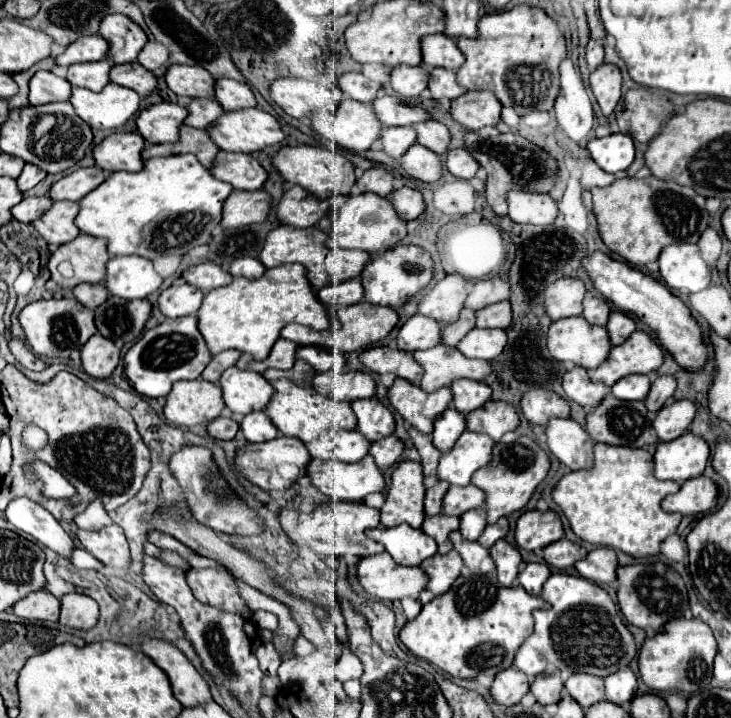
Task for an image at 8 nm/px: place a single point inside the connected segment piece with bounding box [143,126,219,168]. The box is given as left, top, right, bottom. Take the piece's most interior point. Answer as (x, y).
(198, 142)

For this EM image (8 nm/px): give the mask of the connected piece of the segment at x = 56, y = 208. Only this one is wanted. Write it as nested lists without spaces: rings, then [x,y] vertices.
[[[69,200],[55,202],[47,210],[47,214],[43,214],[39,220],[33,222],[33,226],[47,240],[47,244],[61,246],[79,236],[79,228],[73,222],[77,212],[79,212],[77,202],[69,202]]]

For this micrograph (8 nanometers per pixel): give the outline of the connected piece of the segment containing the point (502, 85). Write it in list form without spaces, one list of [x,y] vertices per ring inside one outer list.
[[[519,4],[513,10],[487,14],[479,22],[479,36],[461,36],[457,46],[467,58],[457,72],[457,80],[461,80],[467,90],[491,90],[503,106],[511,106],[519,114],[531,110],[549,112],[553,108],[561,90],[559,64],[567,58],[567,42],[559,24],[549,18],[545,10]]]

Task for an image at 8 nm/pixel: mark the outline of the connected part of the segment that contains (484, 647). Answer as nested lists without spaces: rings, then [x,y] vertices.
[[[461,574],[449,592],[433,598],[429,604],[423,606],[421,614],[415,620],[409,620],[401,632],[401,642],[419,658],[439,666],[443,672],[451,674],[453,678],[477,678],[479,674],[499,674],[501,670],[513,664],[513,658],[519,646],[531,636],[533,632],[533,610],[549,608],[551,604],[539,596],[527,594],[521,586],[505,588],[497,582],[495,574]]]

